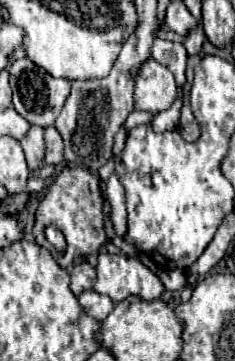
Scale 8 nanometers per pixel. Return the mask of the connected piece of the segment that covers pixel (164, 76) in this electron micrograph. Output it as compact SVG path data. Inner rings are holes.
M148 58L140 64L140 70L136 74L134 108L158 114L172 106L176 98L176 88L178 86L172 72L154 58Z

